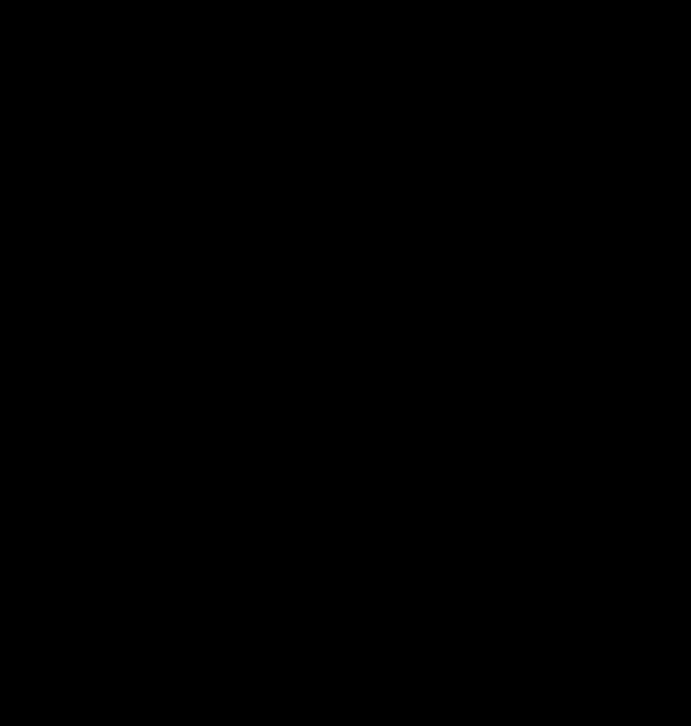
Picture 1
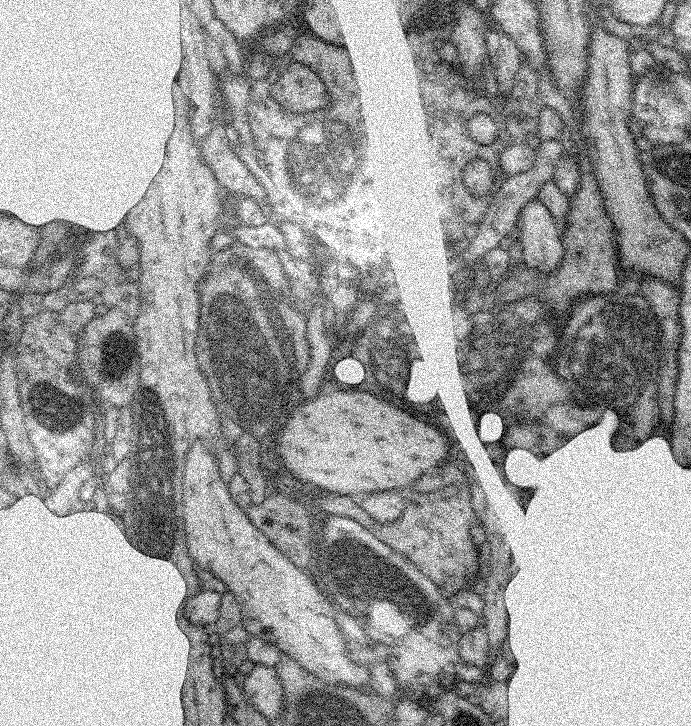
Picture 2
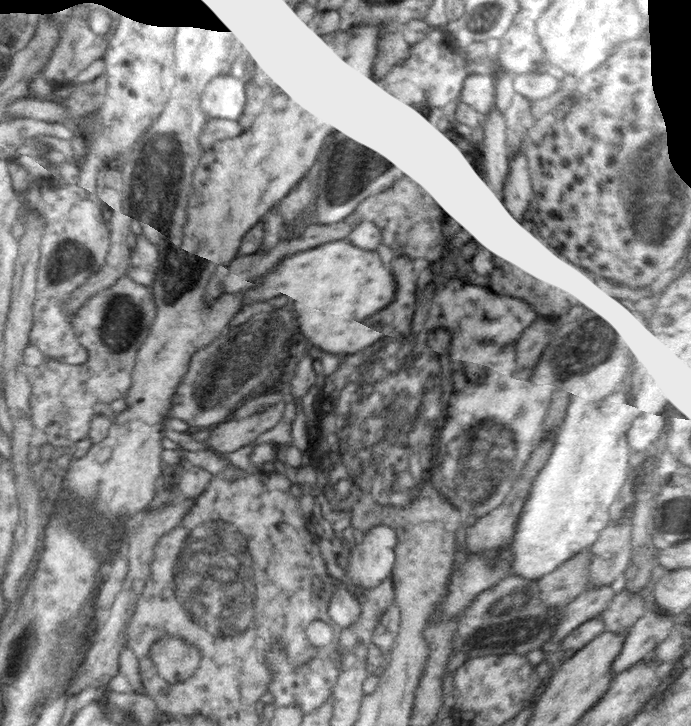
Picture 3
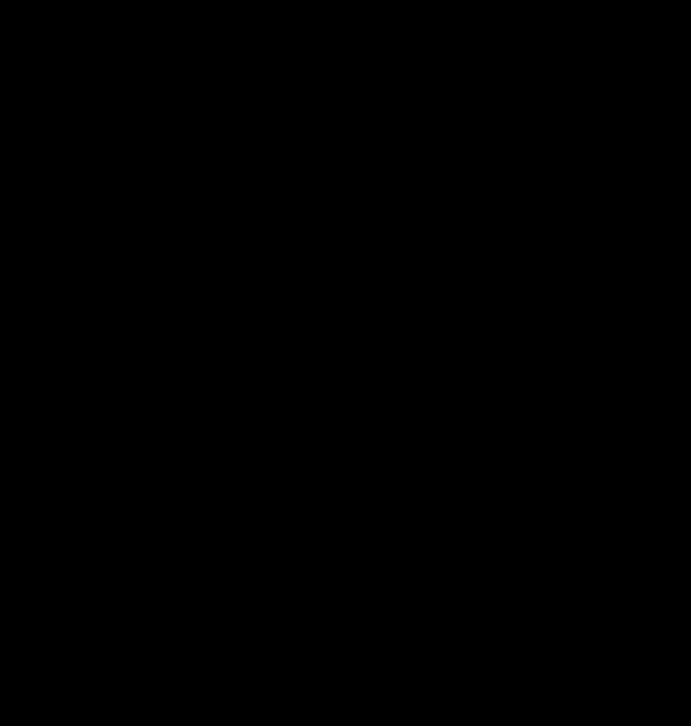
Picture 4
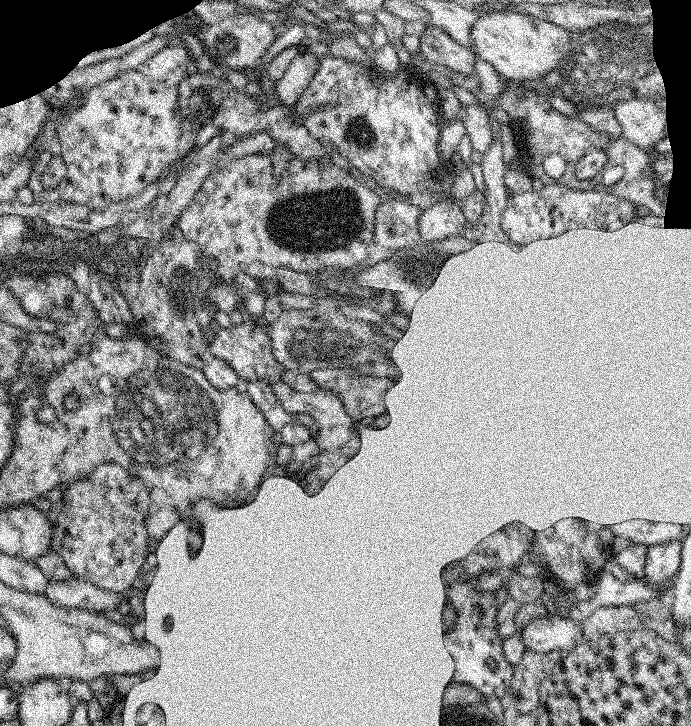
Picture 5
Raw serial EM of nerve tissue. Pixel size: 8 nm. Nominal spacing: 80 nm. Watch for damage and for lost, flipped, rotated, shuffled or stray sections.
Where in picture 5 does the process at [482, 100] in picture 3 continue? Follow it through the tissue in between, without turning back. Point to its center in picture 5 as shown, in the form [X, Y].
[662, 563]

